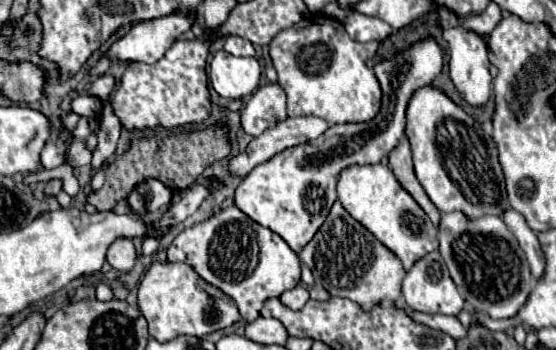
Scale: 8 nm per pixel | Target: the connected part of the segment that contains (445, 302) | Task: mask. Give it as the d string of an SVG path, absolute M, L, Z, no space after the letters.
M429 252L427 256L423 256L421 260L417 260L413 264L413 268L407 272L407 276L403 280L401 292L403 292L405 304L411 310L425 312L425 314L449 314L449 316L455 316L465 306L465 300L459 296L459 292L455 288L455 282L451 280L451 276L447 272L447 266L445 266L445 260L441 258L439 252Z

